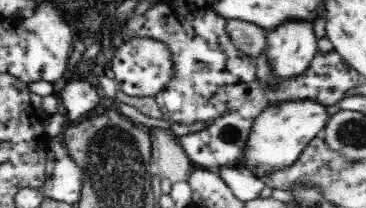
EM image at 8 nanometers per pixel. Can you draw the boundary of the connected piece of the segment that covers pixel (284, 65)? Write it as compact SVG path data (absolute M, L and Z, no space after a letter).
M289 20L276 28L265 29L267 62L271 68L270 73L284 79L296 78L304 74L310 66L314 55L319 51L316 44L319 39L314 33L310 20Z

